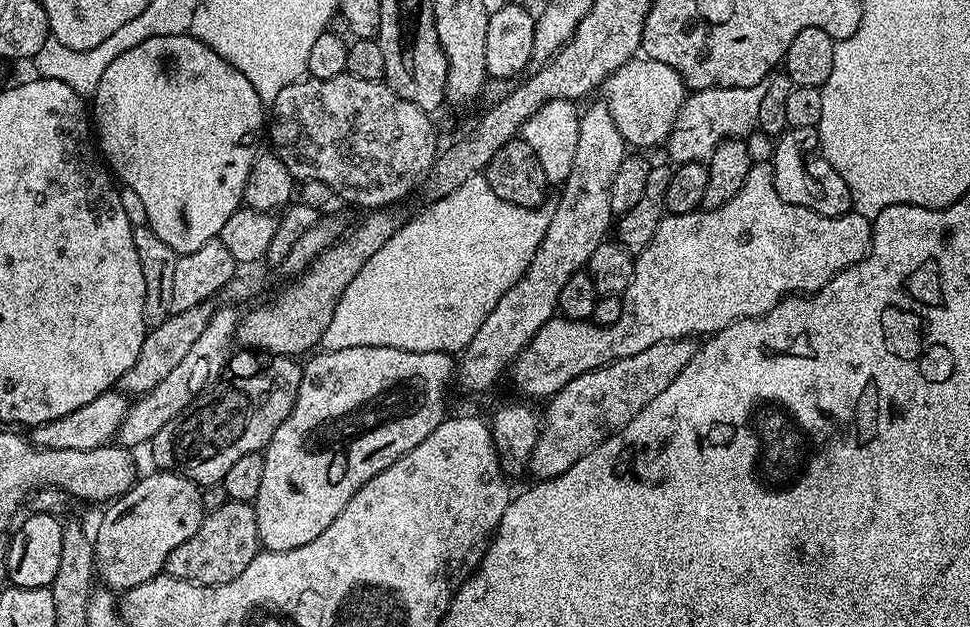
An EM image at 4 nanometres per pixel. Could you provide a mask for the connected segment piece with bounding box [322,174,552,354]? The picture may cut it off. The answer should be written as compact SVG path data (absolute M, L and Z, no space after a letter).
M484 174L466 178L466 182L462 182L462 186L458 186L458 190L454 190L454 194L446 194L442 199L431 201L427 206L429 208L425 212L418 213L413 220L412 217L405 219L394 234L394 238L390 238L390 242L386 242L386 246L382 246L382 250L378 250L378 254L374 254L374 258L370 258L370 262L366 262L366 266L362 266L362 270L358 270L358 274L354 274L354 282L350 282L350 286L346 286L342 298L338 298L338 306L334 306L334 318L330 318L330 326L326 326L326 334L322 341L323 351L346 350L350 346L390 346L411 352L459 353L472 341L474 334L478 334L478 326L482 326L482 322L486 322L486 318L490 314L490 310L494 310L498 298L502 298L502 294L506 294L506 290L510 290L510 286L514 286L514 282L518 282L518 278L522 278L526 266L534 258L534 254L546 234L546 226L550 226L552 217L551 211L544 206L523 208L521 205L504 202L491 190Z

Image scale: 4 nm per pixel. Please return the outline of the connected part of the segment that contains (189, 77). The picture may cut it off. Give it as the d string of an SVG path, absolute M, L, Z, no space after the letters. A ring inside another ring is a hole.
M190 34L146 38L146 42L138 42L138 46L134 46L134 50L126 50L126 54L118 54L118 58L114 58L114 62L110 62L106 74L102 74L102 82L98 82L96 95L91 97L90 116L94 121L94 136L98 141L99 151L106 161L107 167L111 169L115 179L123 187L134 190L134 194L138 194L138 198L142 198L148 219L147 227L152 228L154 234L158 234L158 238L162 238L162 242L166 242L166 246L170 246L177 254L183 254L198 250L201 246L206 246L206 242L219 237L222 226L226 226L226 218L230 218L230 214L234 214L242 206L246 178L250 174L250 166L261 147L261 145L259 146L260 131L263 128L265 131L266 128L266 101L258 98L258 90L254 90L254 86L250 86L250 82L246 79L246 74L242 74L242 70L234 70L234 66L230 66L230 62L226 62L226 58L214 54L214 50L210 50L210 46L194 39Z

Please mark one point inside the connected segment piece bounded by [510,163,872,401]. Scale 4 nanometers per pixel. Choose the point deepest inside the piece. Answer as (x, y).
(703, 271)

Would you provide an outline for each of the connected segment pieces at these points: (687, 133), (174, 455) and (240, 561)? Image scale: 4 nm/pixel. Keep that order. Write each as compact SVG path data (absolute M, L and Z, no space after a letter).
M767 80L756 83L748 87L714 87L695 89L686 99L679 110L678 118L672 127L666 141L666 149L671 156L670 159L676 164L698 161L705 163L712 156L714 150L720 145L721 141L730 138L744 138L758 127L759 107L762 106L763 97L768 87Z
M277 356L269 361L253 376L205 391L196 397L192 407L170 418L150 441L152 460L156 463L153 465L166 472L177 472L203 486L221 483L226 470L230 470L238 458L251 452L263 452L274 438L274 430L278 430L290 410L294 410L304 373L303 367L291 356Z
M228 500L226 506L218 506L218 510L207 513L198 530L194 530L194 534L186 538L182 546L170 550L164 572L195 584L225 584L230 582L230 578L238 578L238 574L250 566L261 548L255 507L246 502Z

